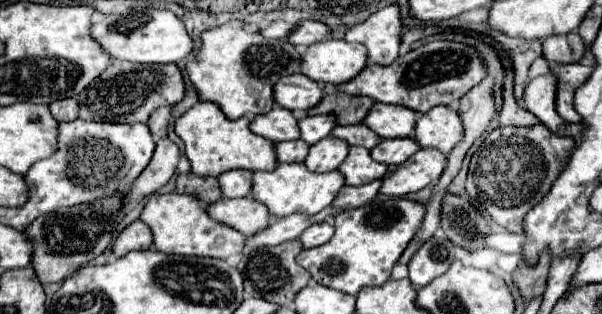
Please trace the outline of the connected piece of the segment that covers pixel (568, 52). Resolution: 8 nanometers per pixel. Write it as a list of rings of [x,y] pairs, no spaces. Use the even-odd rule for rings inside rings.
[[[566,35],[566,37],[548,37],[542,43],[544,57],[550,63],[572,63],[572,61],[578,61],[578,59],[572,59],[574,57],[572,43],[574,43],[572,35]]]

